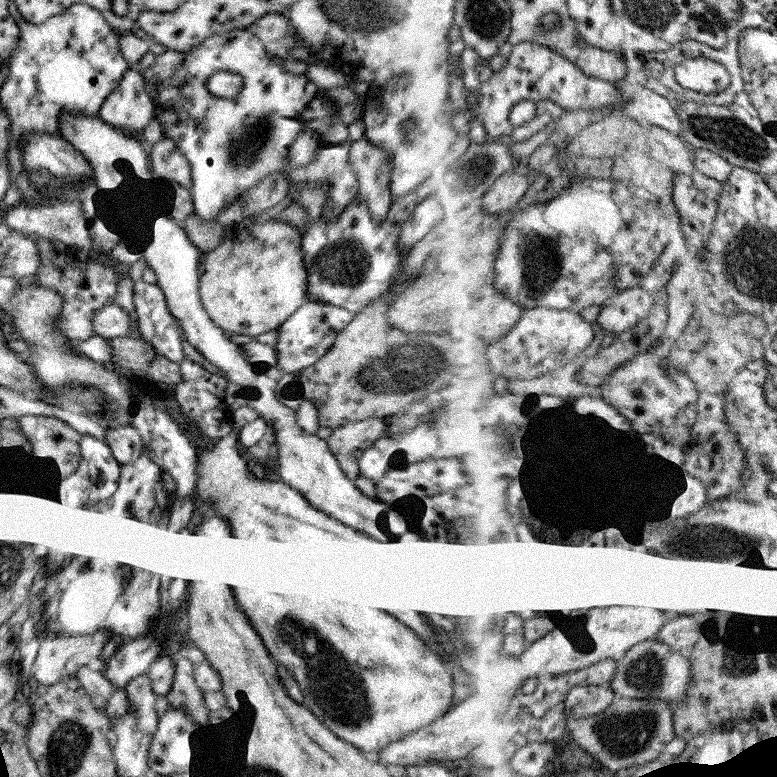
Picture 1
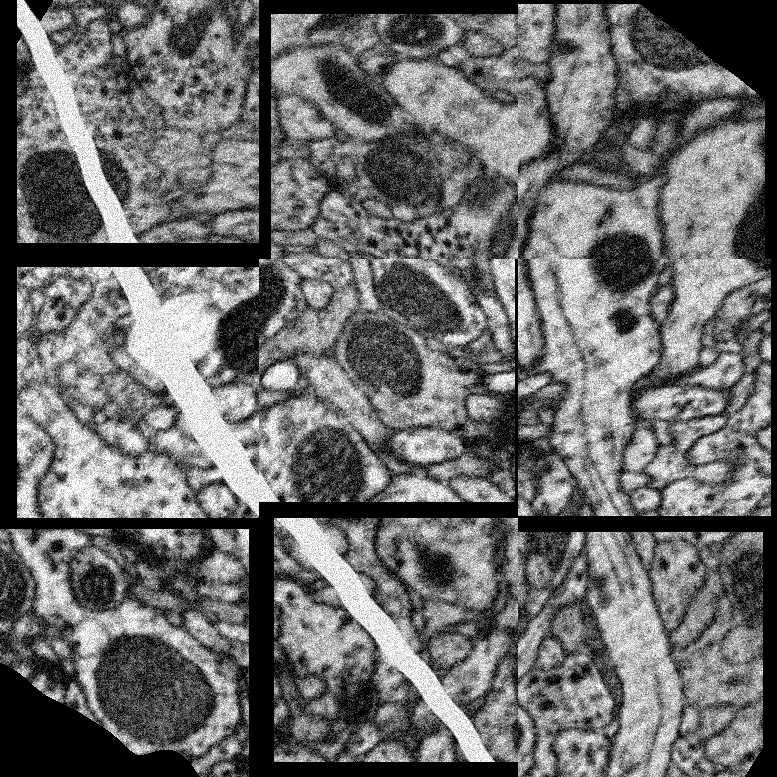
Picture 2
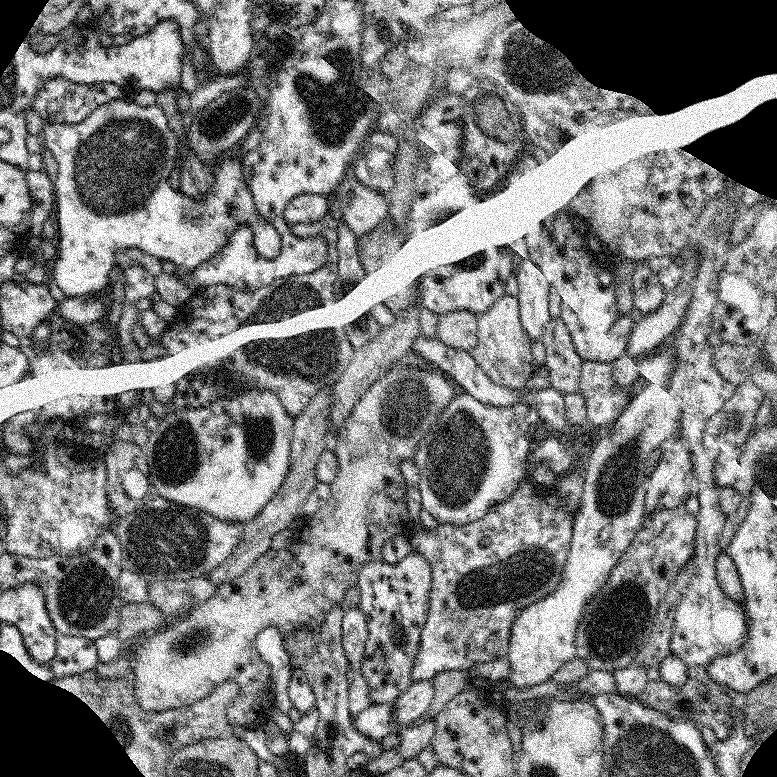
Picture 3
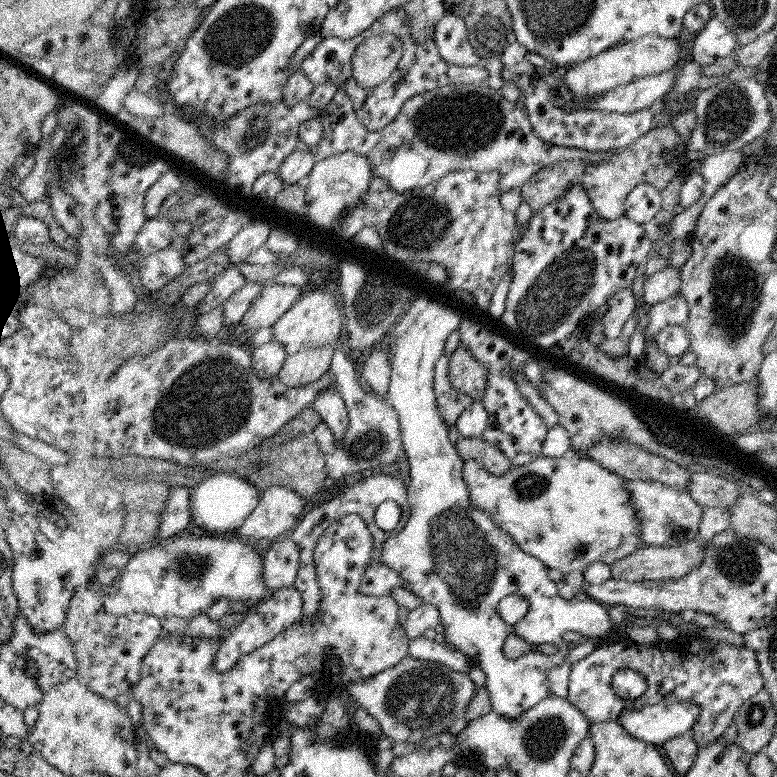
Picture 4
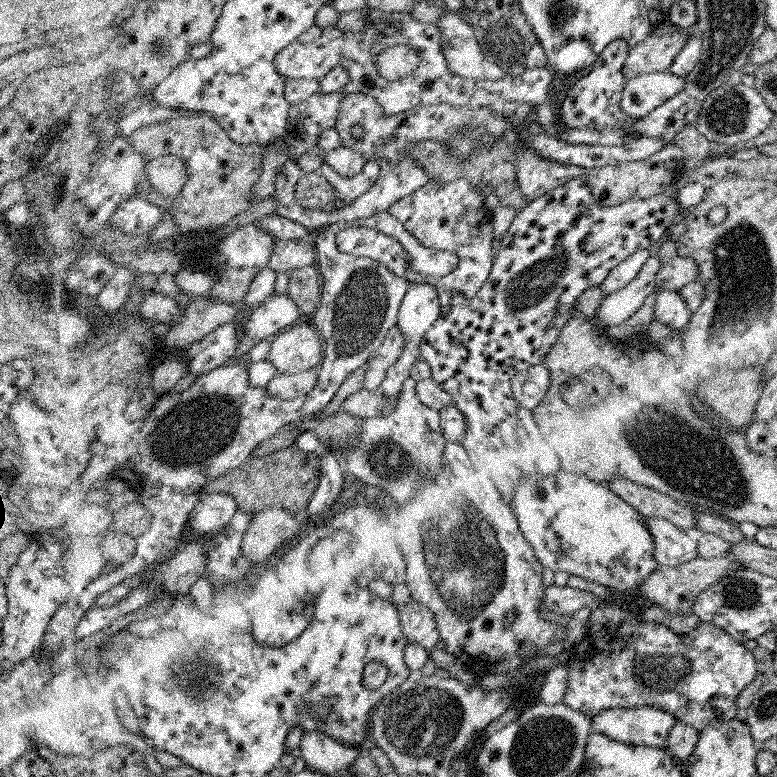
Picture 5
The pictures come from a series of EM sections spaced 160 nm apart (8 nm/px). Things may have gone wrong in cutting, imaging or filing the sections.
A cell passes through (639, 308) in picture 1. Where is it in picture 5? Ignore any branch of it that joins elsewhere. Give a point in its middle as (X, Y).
(278, 315)

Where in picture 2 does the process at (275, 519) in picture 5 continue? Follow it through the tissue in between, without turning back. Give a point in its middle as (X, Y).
(235, 403)

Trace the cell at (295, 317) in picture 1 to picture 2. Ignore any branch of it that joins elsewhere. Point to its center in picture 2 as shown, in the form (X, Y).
(426, 449)

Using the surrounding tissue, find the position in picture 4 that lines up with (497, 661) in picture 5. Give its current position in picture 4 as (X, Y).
(499, 648)

